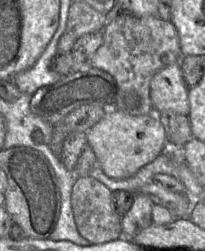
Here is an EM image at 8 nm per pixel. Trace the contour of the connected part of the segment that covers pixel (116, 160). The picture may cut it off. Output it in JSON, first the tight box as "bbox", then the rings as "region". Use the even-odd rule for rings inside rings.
{"bbox":[86,110,167,179],"region":[[[119,110],[108,111],[104,117],[86,133],[87,143],[97,158],[98,167],[110,178],[126,179],[135,175],[142,167],[153,162],[167,146],[167,137],[158,120],[158,112],[132,116]]]}

